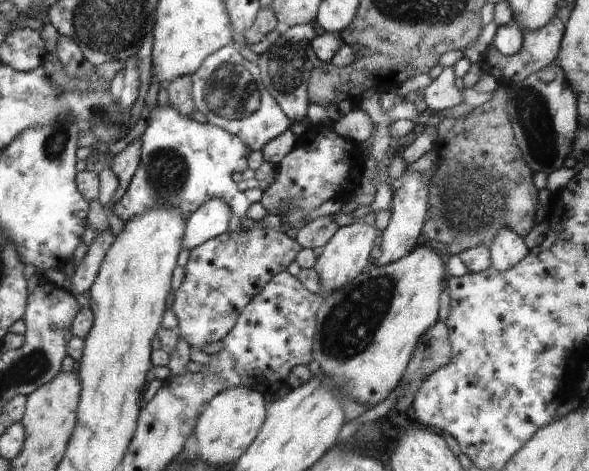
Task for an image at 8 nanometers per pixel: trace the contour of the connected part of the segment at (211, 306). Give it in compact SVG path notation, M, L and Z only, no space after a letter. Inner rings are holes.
M258 223L251 230L225 231L190 250L183 281L170 306L178 320L177 332L190 348L201 350L206 343L227 337L249 300L253 300L275 274L285 272L301 258L303 247L293 234L285 232L265 229Z

